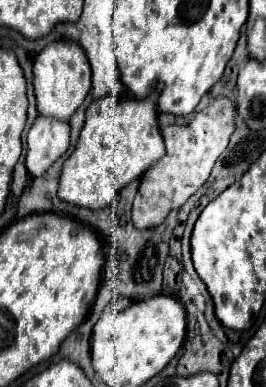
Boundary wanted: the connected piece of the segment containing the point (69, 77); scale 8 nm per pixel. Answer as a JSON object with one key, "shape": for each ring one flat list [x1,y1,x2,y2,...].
{"shape":[[55,41,47,45,33,63,33,87,39,115,69,121,91,89,91,65,85,51,75,41]]}

